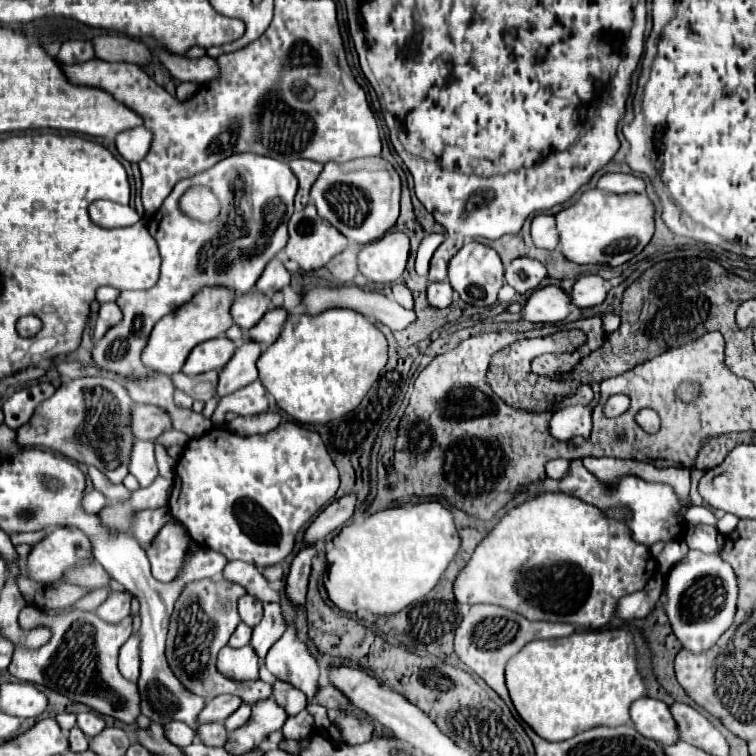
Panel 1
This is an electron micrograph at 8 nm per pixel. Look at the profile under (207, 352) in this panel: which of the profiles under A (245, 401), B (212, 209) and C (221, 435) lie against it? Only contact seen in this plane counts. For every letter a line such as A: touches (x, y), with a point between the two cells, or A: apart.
A: apart
B: apart
C: apart

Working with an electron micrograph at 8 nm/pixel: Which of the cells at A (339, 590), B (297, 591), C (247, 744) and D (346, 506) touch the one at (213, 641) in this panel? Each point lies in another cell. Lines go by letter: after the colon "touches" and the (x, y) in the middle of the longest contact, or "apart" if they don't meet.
A: apart
B: apart
C: touches (262, 698)
D: apart

